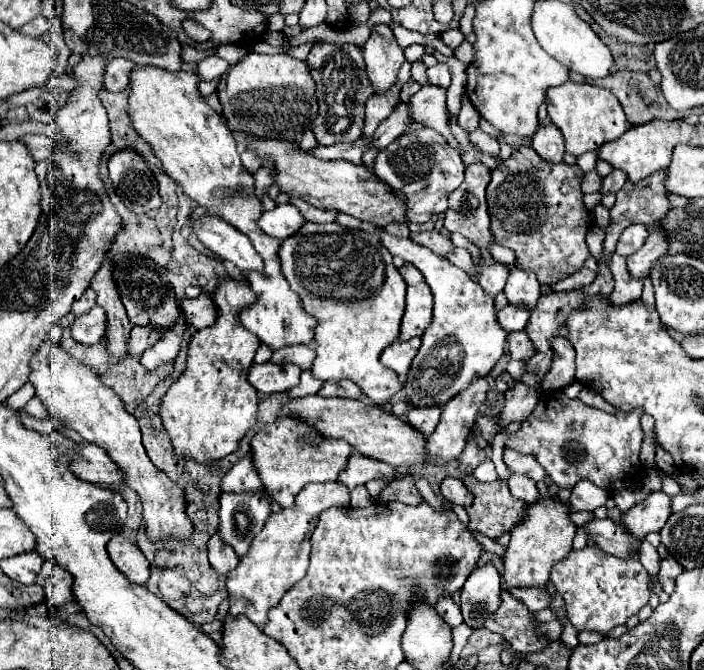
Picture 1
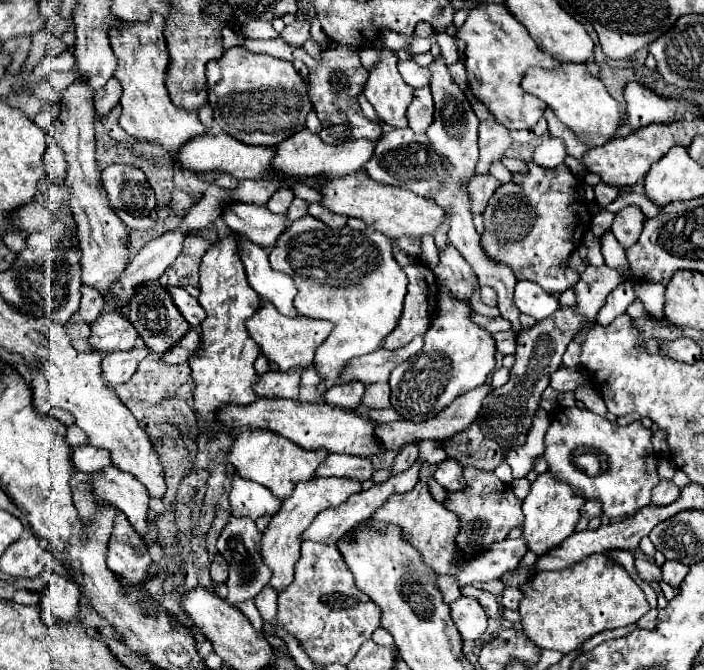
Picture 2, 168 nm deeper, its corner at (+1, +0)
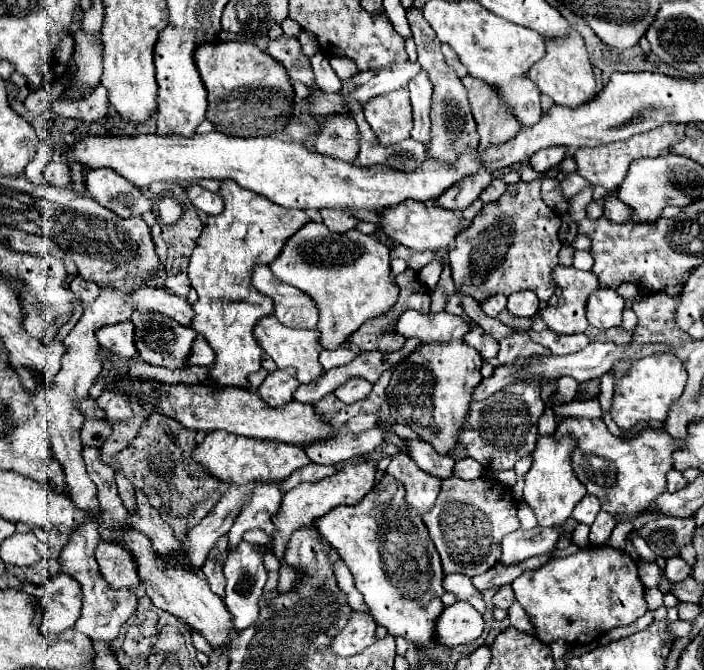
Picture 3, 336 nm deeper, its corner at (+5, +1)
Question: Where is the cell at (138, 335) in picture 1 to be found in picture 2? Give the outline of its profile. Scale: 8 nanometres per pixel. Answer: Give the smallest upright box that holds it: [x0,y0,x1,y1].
[101,343,149,387]

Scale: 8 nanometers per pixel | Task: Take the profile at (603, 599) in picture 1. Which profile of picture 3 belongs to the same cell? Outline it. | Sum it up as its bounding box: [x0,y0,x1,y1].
[511,546,647,644]

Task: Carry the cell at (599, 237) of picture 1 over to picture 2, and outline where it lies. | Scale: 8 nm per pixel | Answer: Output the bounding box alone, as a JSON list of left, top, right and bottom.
[597,281,635,325]

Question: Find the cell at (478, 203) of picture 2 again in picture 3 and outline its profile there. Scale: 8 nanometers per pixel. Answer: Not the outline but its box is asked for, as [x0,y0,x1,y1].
[479,178,507,204]

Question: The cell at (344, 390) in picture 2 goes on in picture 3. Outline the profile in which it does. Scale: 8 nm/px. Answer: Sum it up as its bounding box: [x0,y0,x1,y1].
[335,376,373,404]

